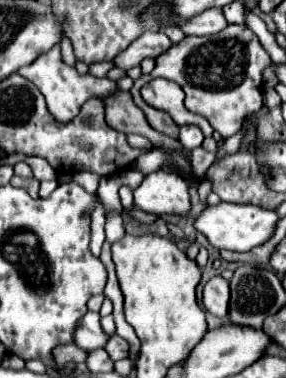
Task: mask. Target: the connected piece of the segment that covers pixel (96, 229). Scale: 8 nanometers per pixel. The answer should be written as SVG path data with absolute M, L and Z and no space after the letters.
M96 200L95 210L91 215L91 240L90 240L90 250L95 257L99 257L102 249L102 244L105 241L105 211L104 208Z

